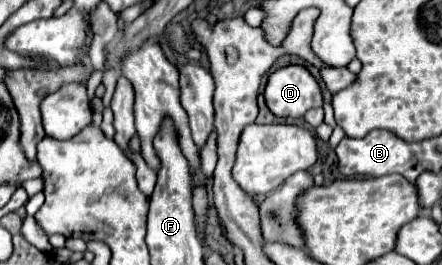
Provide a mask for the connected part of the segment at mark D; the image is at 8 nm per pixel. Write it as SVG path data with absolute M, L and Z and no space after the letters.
M288 65L268 77L264 89L266 105L276 117L304 117L306 111L322 107L318 81L304 65Z

